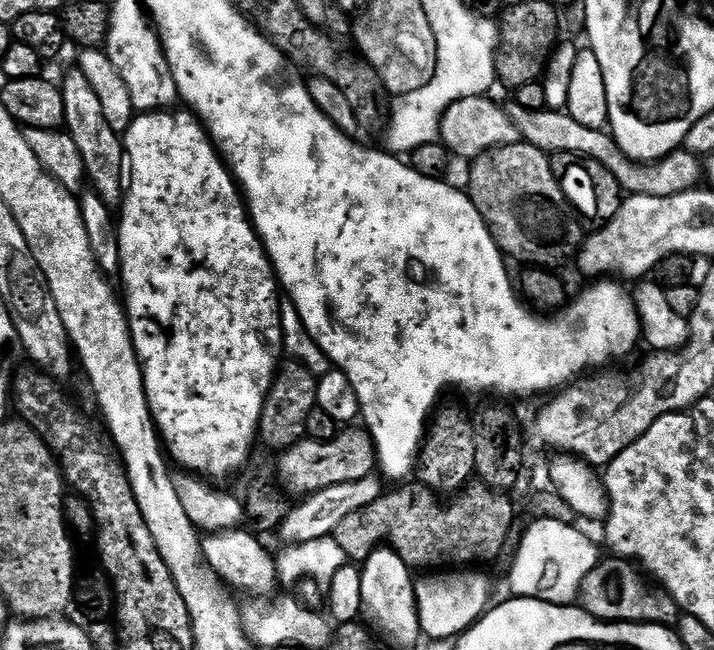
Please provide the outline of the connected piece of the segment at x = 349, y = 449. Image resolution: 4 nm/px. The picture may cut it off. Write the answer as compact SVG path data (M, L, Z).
M367 431L348 432L333 439L301 439L293 448L288 448L280 456L276 468L280 471L279 483L289 493L297 492L298 497L307 498L311 494L338 486L340 483L358 482L371 477L378 468L376 441Z

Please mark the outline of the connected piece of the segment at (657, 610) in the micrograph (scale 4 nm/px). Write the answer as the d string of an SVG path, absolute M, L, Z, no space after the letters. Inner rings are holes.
M611 559L605 564L604 561L597 563L596 569L584 579L579 595L584 611L600 620L625 624L672 626L681 619L682 609L679 602L669 592L650 582L649 577L633 561Z

